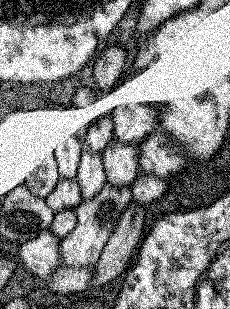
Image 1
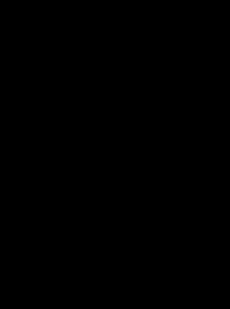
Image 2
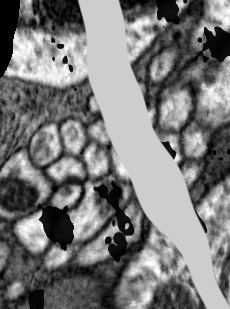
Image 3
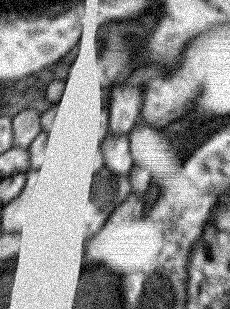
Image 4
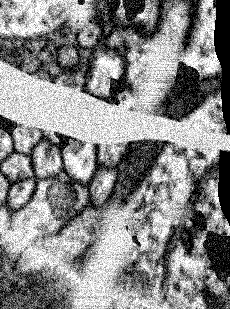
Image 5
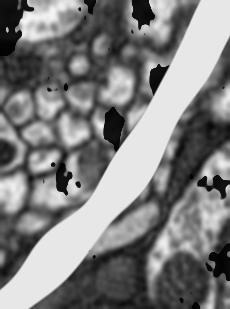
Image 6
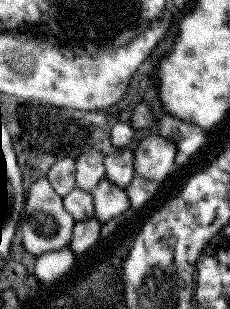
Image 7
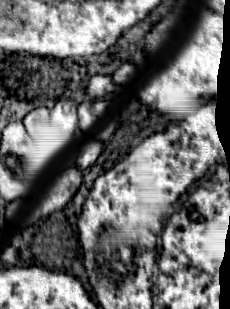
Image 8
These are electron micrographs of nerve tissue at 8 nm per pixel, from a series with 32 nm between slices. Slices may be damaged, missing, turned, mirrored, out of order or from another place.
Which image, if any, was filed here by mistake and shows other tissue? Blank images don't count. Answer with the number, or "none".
none

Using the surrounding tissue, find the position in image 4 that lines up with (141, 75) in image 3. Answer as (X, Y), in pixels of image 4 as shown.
(62, 73)

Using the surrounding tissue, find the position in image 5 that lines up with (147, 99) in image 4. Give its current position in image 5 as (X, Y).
(133, 58)

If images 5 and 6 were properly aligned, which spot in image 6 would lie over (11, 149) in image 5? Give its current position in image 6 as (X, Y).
(35, 114)

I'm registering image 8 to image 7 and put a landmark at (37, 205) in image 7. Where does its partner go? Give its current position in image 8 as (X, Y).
(12, 147)

